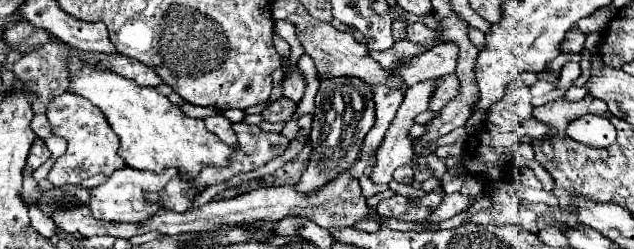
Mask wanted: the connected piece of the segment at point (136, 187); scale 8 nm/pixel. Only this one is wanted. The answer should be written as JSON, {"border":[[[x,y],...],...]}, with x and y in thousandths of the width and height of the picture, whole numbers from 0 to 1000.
{"border":[[[196,671],[189,687],[180,687],[161,743],[145,751],[142,759],[142,807],[139,831],[145,847],[145,863],[158,888],[199,888],[199,896],[221,896],[227,880],[233,880],[237,863],[243,863],[243,847],[249,847],[249,823],[237,823],[227,799],[230,767],[252,767],[259,759],[259,743],[278,703],[278,679],[265,679],[259,695],[237,695],[237,687],[215,687],[205,671]]]}

